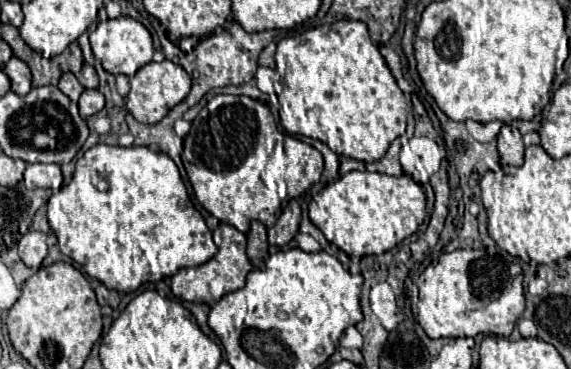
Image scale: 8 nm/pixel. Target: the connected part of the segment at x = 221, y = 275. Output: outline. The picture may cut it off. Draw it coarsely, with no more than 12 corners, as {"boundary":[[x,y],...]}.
{"boundary":[[214,229],[218,253],[172,277],[178,299],[212,305],[244,287],[246,235]]}

